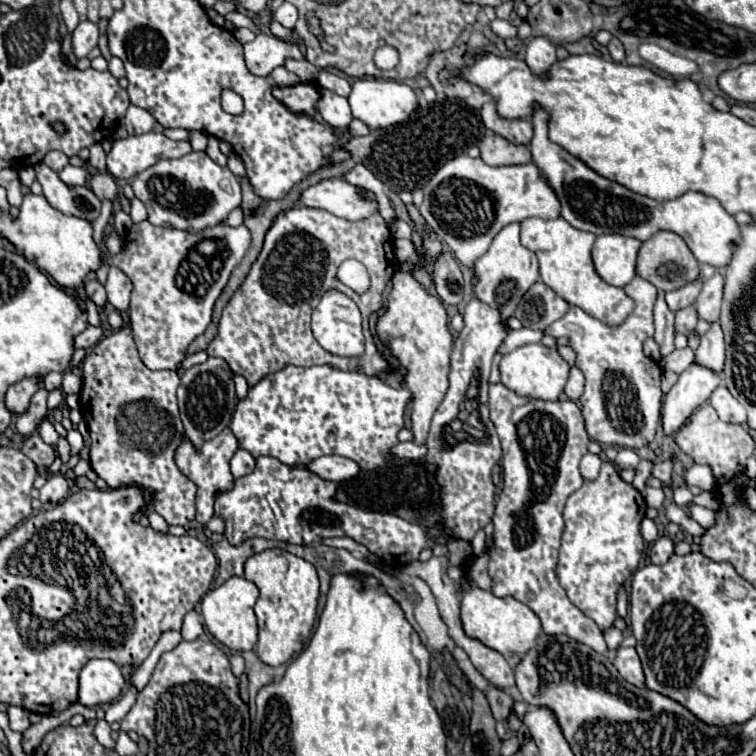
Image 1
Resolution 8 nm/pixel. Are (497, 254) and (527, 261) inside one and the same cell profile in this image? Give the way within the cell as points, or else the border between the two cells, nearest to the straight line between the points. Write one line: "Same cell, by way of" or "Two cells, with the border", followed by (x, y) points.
Same cell, by way of (512, 260)

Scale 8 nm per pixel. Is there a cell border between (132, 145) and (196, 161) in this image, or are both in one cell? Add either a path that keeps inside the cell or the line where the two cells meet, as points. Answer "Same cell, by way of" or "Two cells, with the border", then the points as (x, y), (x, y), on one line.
Two cells, with the border (130, 182), (137, 174), (146, 170), (149, 166), (154, 166), (160, 159), (179, 159), (190, 154), (192, 151)

